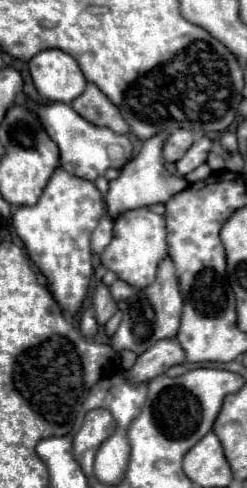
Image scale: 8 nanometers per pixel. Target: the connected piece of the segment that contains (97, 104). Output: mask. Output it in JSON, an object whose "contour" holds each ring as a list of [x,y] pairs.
{"contour":[[[87,83],[87,89],[83,91],[83,95],[79,95],[79,99],[75,99],[75,103],[71,103],[71,107],[97,127],[107,127],[119,135],[129,133],[129,125],[119,109],[93,83]]]}

